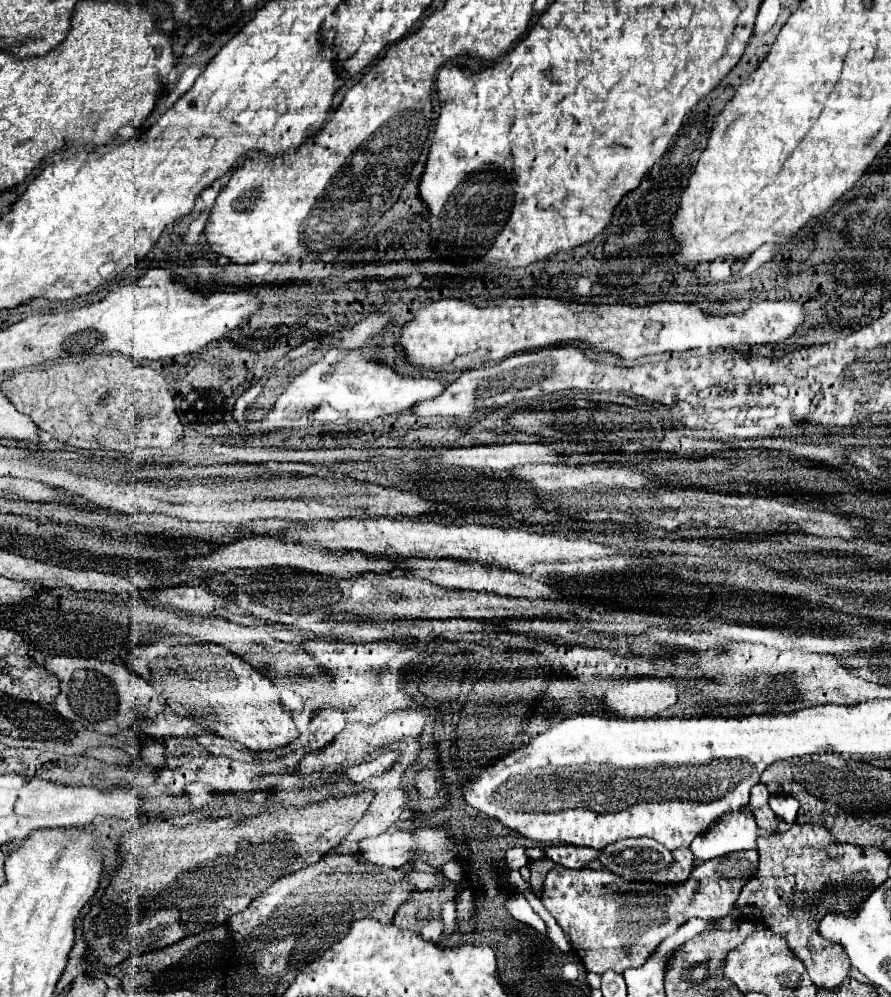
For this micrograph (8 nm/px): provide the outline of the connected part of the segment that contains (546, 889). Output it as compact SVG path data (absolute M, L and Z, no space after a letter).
M757 849L727 853L727 857L717 857L697 865L691 877L675 887L641 885L625 881L611 871L577 871L555 865L545 877L541 901L555 917L563 933L569 935L571 947L581 957L587 971L597 975L607 969L623 973L629 967L643 965L655 947L685 921L693 917L707 921L727 917L735 907L743 885L755 875L758 858Z

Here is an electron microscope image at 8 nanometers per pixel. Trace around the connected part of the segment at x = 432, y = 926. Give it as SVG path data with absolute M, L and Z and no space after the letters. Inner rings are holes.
M431 919L431 921L421 929L419 935L421 935L425 941L433 941L433 943L437 943L439 937L441 937L441 929L443 929L443 923L437 921L437 919Z

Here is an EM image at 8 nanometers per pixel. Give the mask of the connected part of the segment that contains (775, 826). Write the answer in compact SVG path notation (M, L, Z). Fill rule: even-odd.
M765 805L761 809L755 809L753 815L755 815L755 821L757 821L757 825L763 833L777 833L779 831L781 819L771 811L769 805Z

